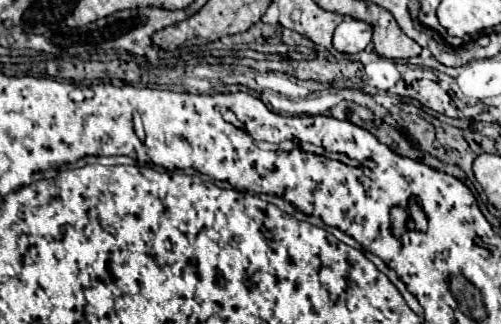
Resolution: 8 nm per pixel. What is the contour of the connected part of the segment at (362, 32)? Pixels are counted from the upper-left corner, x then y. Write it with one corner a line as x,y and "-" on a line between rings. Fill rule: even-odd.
344,17
344,21
334,31
332,43
342,53
364,51
372,43
372,27
360,19

